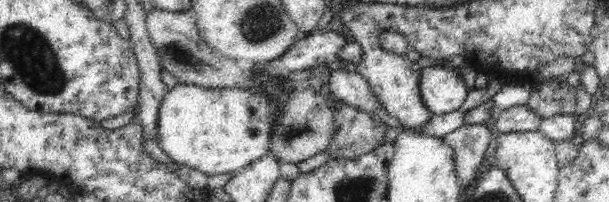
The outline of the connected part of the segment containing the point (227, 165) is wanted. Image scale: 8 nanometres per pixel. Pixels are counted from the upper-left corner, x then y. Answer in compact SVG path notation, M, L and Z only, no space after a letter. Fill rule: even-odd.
M261 74L261 79L255 79L260 83L261 89L243 89L242 87L197 87L196 85L178 83L172 87L163 98L159 106L157 133L158 145L173 162L198 170L205 175L233 174L251 165L257 159L270 153L270 129L274 122L274 111L270 105L270 99L283 91L285 80L271 78Z

